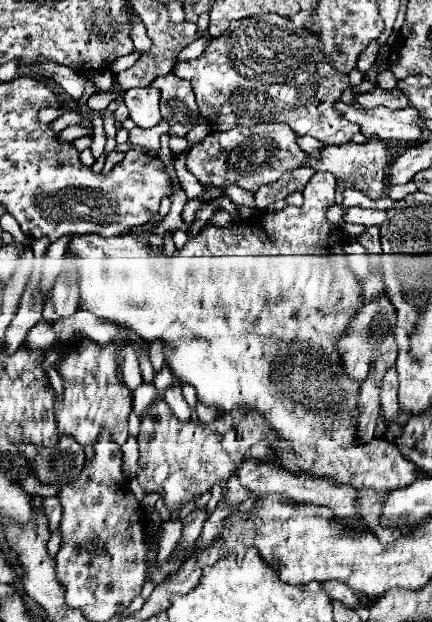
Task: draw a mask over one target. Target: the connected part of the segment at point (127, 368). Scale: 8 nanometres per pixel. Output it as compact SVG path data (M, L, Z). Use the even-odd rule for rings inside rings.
M125 343L119 351L119 357L117 357L117 365L119 365L119 371L121 371L121 377L123 377L123 383L135 391L143 379L141 379L141 369L139 369L139 363L137 363L137 353L133 349L131 343Z

